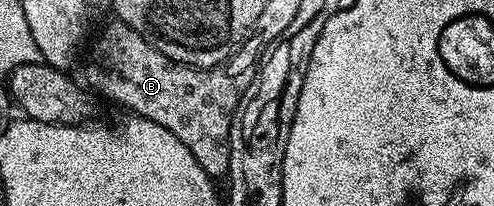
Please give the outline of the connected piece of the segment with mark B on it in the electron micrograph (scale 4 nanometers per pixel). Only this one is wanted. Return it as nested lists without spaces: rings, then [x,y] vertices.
[[[114,20],[112,24],[98,35],[97,42],[89,53],[84,84],[94,94],[102,93],[107,100],[130,109],[130,114],[159,123],[159,127],[167,127],[167,131],[171,131],[171,135],[175,135],[175,139],[179,139],[179,143],[183,143],[183,147],[187,147],[187,151],[195,155],[195,163],[199,163],[199,167],[203,167],[209,177],[224,178],[229,172],[229,128],[241,97],[253,82],[251,71],[245,71],[251,55],[245,55],[245,49],[241,45],[237,49],[243,55],[235,61],[231,69],[227,67],[219,73],[217,65],[212,65],[209,69],[194,69],[191,65],[180,65],[178,61],[172,61],[170,57],[163,55],[163,51],[151,47],[151,43],[147,43],[147,39],[139,35],[139,31],[127,27],[122,21]]]

